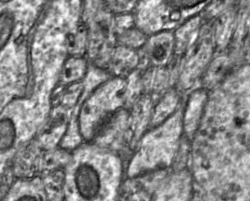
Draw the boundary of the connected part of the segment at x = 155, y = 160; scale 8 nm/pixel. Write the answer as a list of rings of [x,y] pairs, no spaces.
[[[200,82],[181,93],[178,107],[163,123],[144,133],[130,160],[124,162],[124,178],[172,166],[183,135],[183,116],[188,97],[197,88],[202,88]]]

